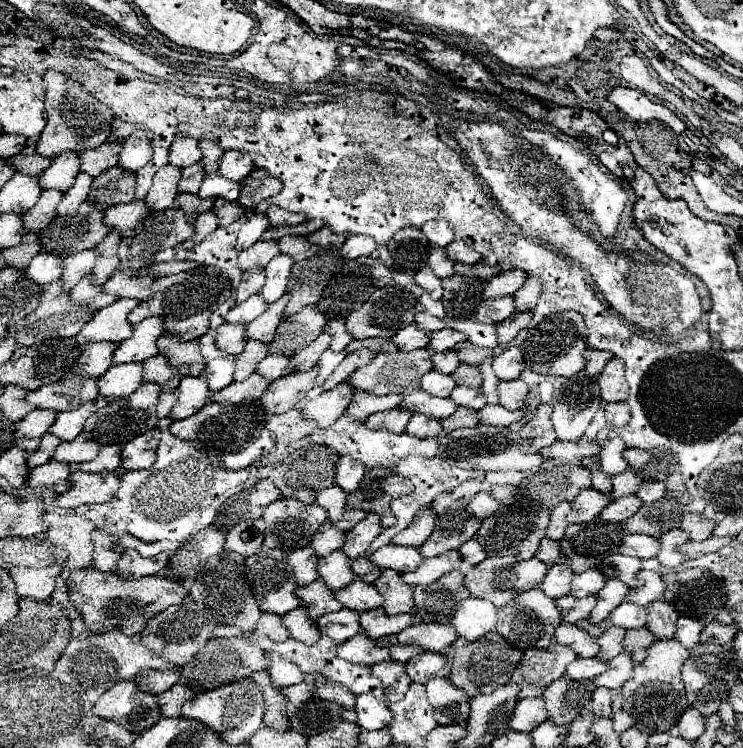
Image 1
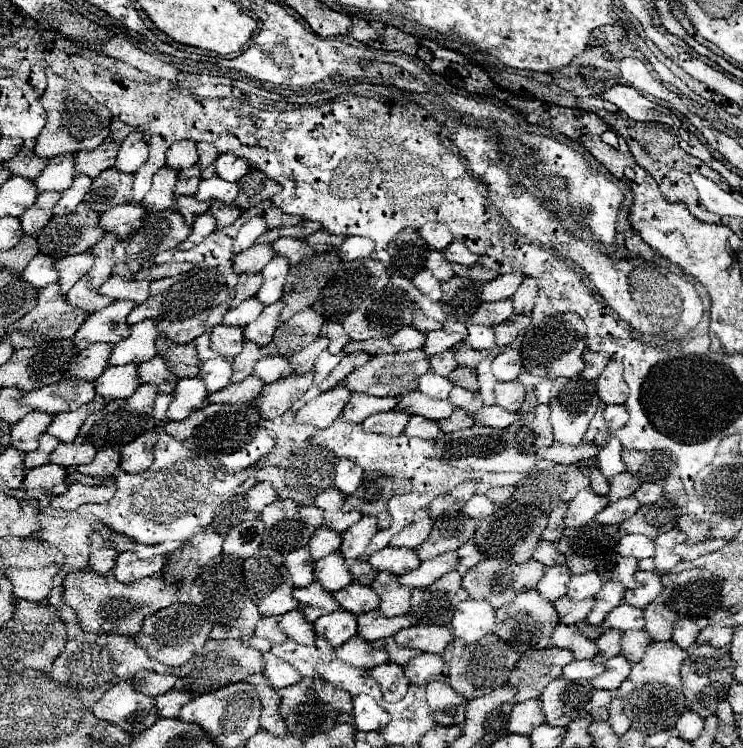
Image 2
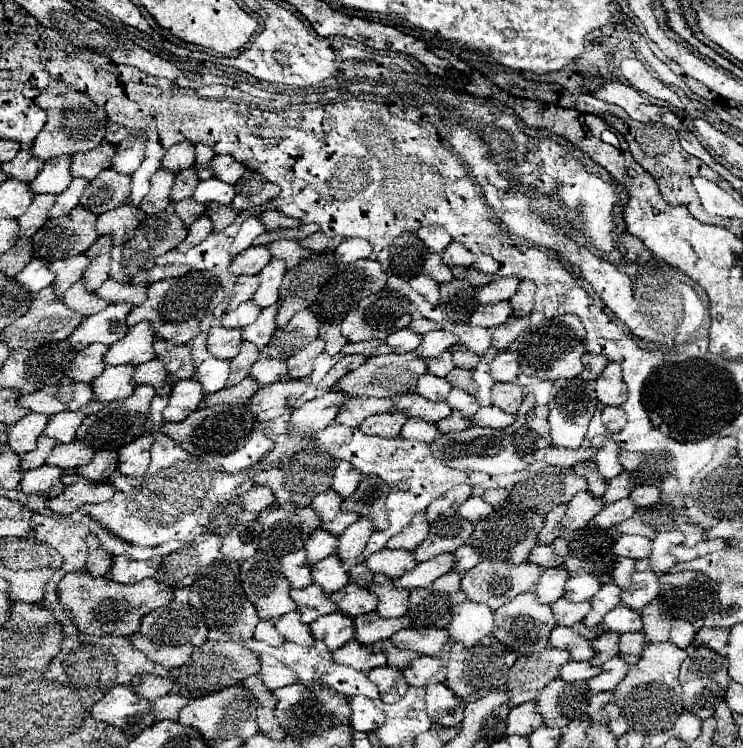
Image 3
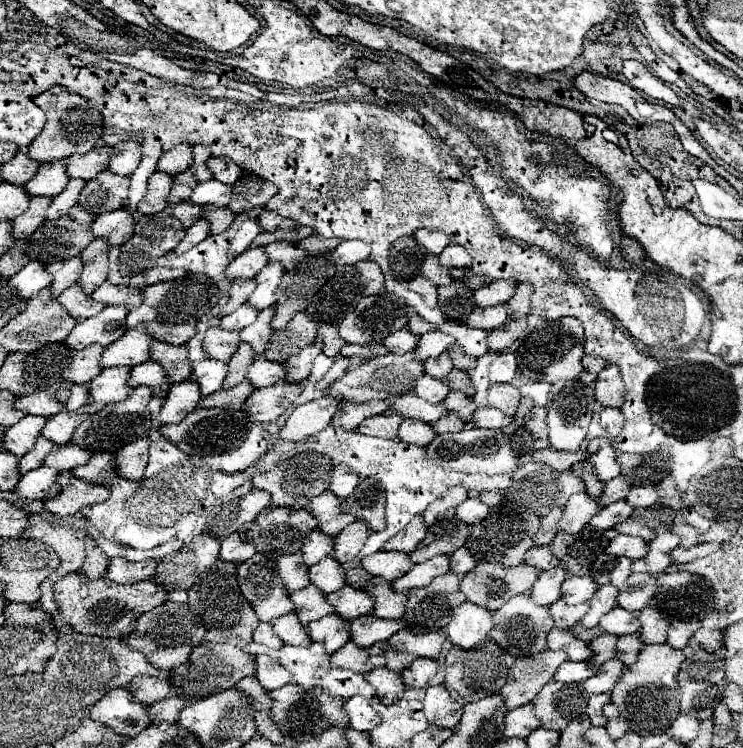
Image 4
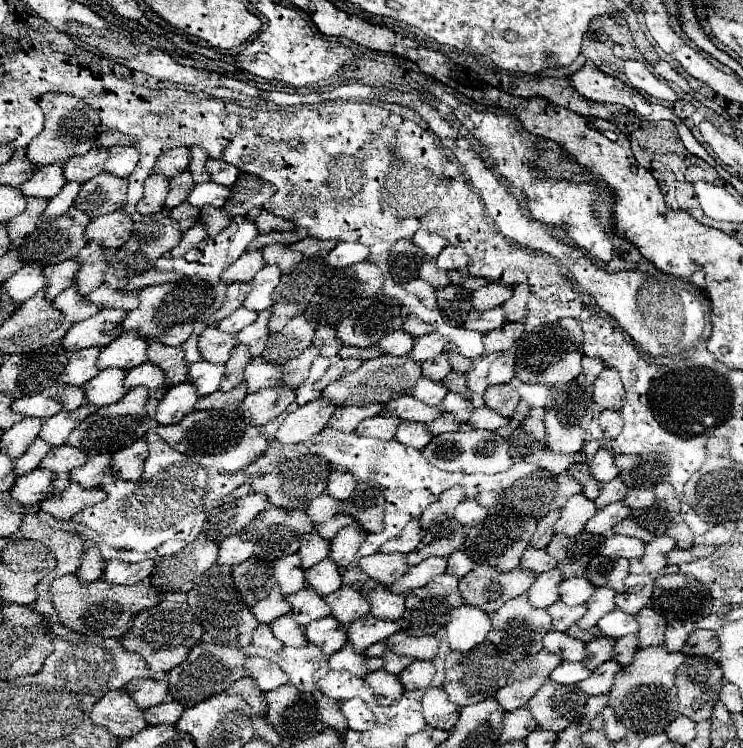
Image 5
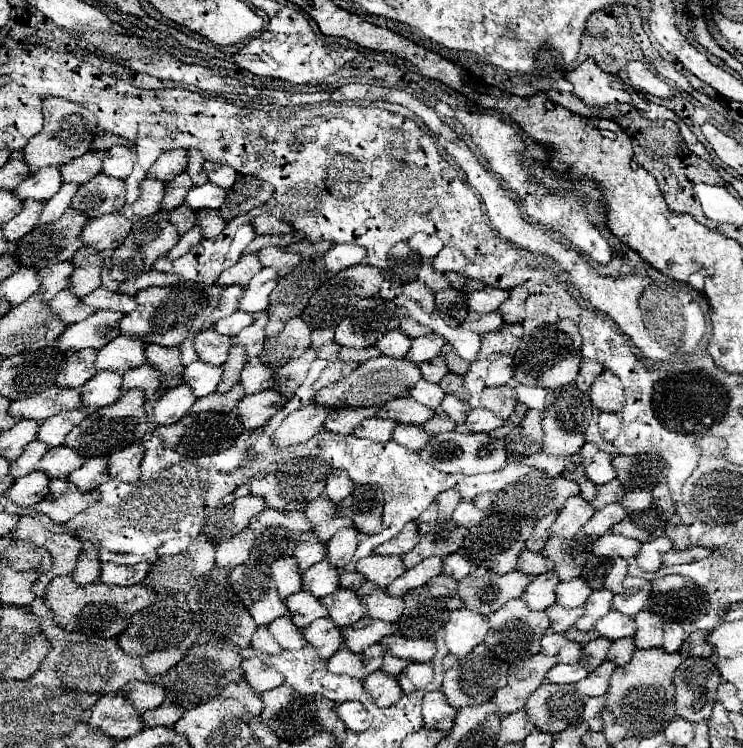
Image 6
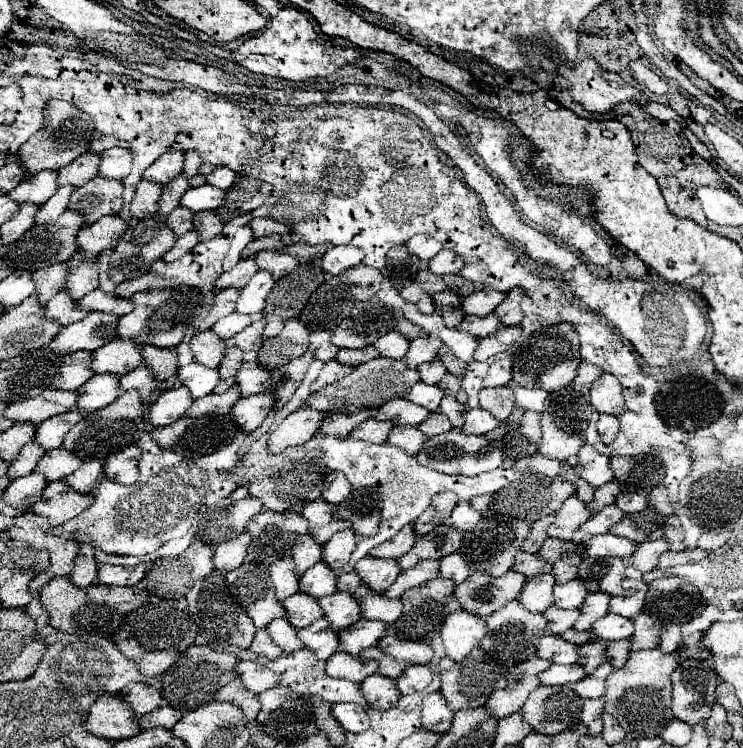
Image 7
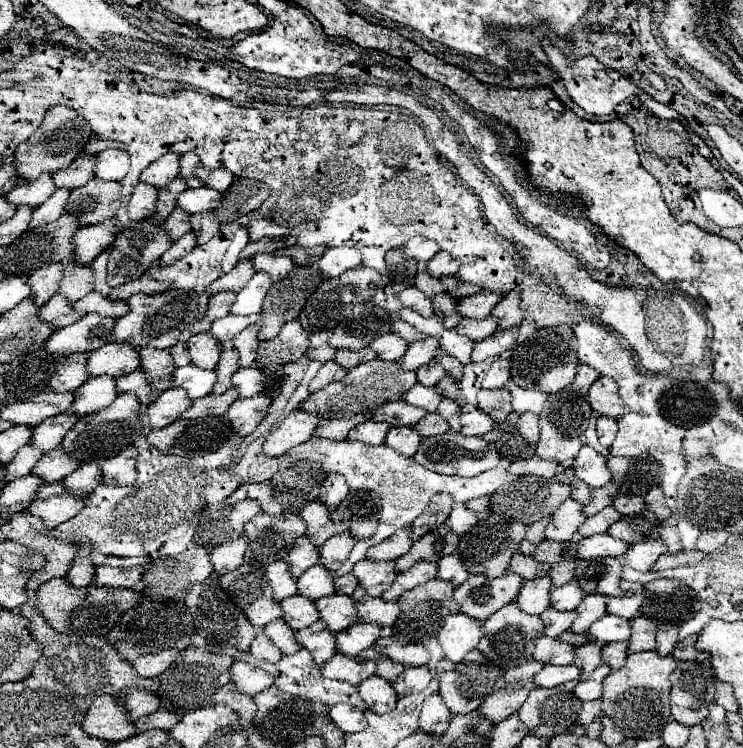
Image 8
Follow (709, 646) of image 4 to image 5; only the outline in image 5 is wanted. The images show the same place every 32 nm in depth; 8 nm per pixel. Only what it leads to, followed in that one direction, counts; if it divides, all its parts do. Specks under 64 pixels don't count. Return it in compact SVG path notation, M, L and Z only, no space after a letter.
M696 630L696 634L690 636L692 648L696 648L696 654L714 654L716 652L716 642L712 640L714 632L712 630Z

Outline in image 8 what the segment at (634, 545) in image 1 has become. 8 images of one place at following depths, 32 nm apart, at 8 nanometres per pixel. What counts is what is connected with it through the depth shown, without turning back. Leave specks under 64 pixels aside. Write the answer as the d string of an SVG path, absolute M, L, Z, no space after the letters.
M596 534L582 540L572 540L566 544L562 556L570 558L598 558L598 556L622 556L628 550L628 542L612 538L608 534Z

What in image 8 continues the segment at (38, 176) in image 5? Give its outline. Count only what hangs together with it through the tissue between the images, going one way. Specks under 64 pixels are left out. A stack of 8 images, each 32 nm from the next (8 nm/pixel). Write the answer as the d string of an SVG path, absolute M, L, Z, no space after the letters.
M40 174L36 180L32 182L20 182L16 188L12 188L12 192L8 192L4 198L10 204L16 206L30 206L30 208L38 208L40 204L44 204L52 192L56 190L54 182L52 182L52 174Z

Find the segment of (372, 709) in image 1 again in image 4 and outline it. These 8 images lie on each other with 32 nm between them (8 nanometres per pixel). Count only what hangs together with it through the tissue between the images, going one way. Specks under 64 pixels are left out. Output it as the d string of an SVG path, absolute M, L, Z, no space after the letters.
M354 696L354 698L346 700L344 710L350 718L350 728L354 728L354 730L368 732L380 722L380 716L372 710L368 700L364 700L362 696Z

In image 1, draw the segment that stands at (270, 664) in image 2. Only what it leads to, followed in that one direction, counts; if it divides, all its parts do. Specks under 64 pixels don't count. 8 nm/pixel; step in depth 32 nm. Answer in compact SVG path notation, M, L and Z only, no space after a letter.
M268 652L268 674L272 678L272 684L276 688L284 688L284 686L292 686L292 684L300 684L304 680L304 674L300 672L300 668L288 660L284 660L282 656L278 656L276 652Z

